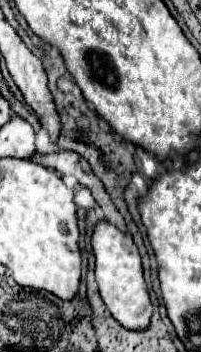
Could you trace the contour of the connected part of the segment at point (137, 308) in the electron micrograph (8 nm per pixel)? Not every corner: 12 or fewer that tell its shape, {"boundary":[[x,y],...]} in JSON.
{"boundary":[[100,221],[96,281],[128,331],[150,327],[152,301],[132,237]]}

